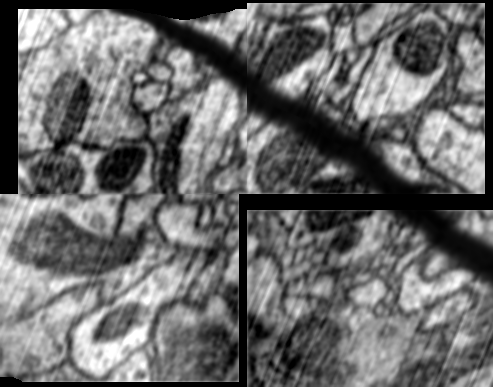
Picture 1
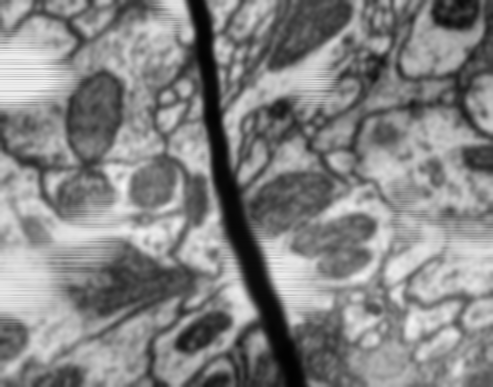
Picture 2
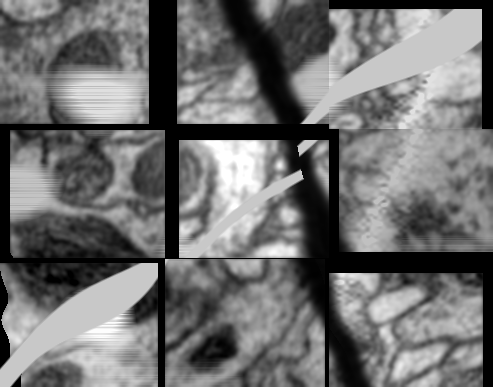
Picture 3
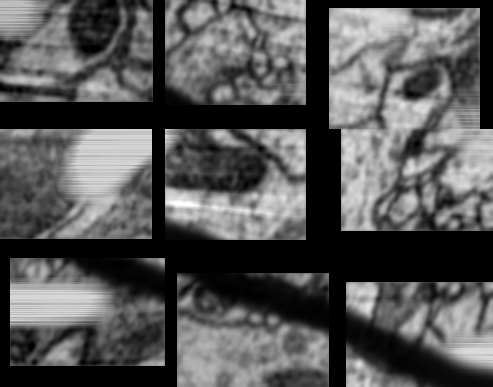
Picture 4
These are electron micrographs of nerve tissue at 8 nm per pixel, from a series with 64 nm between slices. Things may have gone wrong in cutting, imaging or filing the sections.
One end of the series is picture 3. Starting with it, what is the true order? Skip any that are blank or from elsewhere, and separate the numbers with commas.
3, 2, 1, 4

